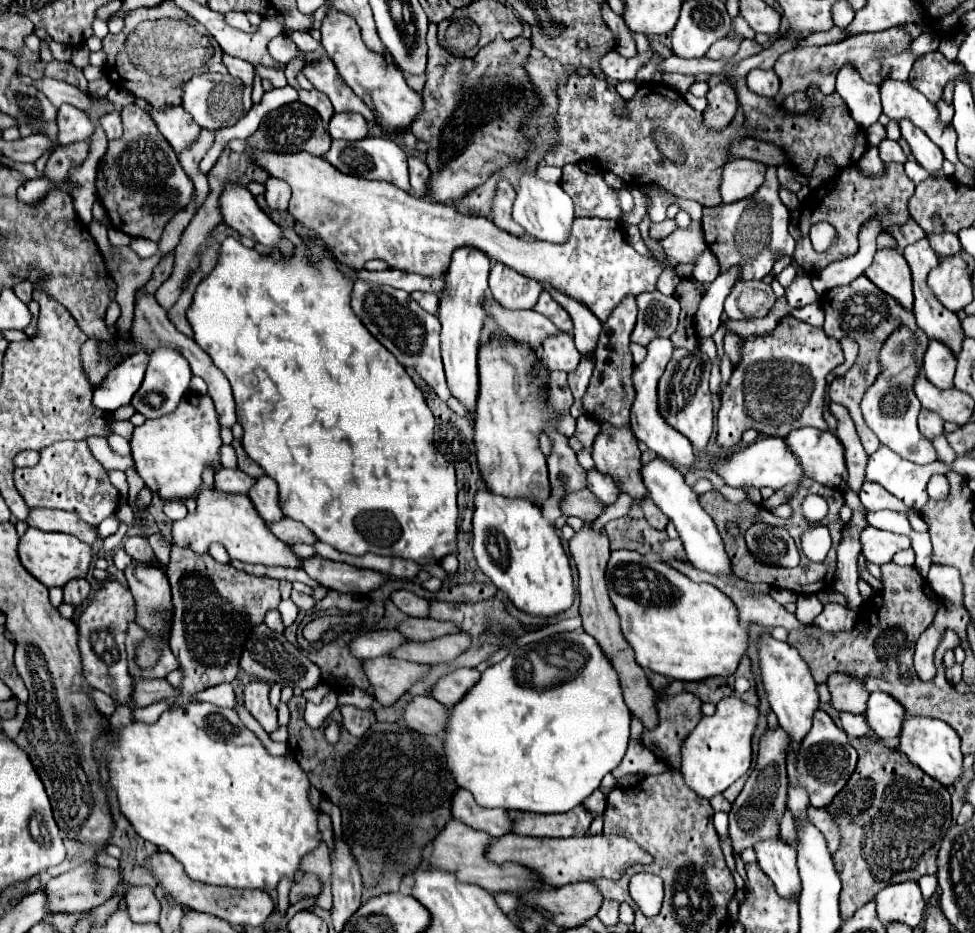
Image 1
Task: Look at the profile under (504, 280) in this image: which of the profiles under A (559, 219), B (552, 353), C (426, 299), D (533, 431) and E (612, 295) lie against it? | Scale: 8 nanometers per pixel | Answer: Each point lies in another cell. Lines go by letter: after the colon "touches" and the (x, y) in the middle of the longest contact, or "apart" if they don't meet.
A: apart
B: apart
C: apart
D: apart
E: touches (519, 272)

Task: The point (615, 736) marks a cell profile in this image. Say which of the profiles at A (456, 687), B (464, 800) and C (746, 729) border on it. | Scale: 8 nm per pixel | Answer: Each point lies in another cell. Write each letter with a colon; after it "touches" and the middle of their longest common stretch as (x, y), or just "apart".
A: touches (468, 691)
B: touches (479, 803)
C: apart

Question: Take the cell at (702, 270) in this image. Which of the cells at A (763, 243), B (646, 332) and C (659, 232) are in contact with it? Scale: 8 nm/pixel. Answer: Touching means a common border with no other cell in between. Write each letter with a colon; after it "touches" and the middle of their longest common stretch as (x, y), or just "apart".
A: touches (715, 256)
B: apart
C: apart

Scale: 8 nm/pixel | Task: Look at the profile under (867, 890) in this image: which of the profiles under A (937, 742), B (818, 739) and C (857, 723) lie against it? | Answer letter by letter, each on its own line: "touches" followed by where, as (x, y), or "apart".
A: touches (921, 769)
B: touches (851, 773)
C: touches (860, 736)

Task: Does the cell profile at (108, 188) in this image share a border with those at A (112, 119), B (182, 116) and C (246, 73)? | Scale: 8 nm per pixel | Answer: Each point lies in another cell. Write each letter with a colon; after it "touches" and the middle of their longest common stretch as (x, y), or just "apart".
A: touches (121, 133)
B: touches (161, 132)
C: apart

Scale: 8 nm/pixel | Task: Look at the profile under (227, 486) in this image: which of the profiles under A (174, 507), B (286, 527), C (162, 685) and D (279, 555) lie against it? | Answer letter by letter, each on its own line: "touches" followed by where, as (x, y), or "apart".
A: apart
B: apart
C: apart
D: touches (228, 492)

